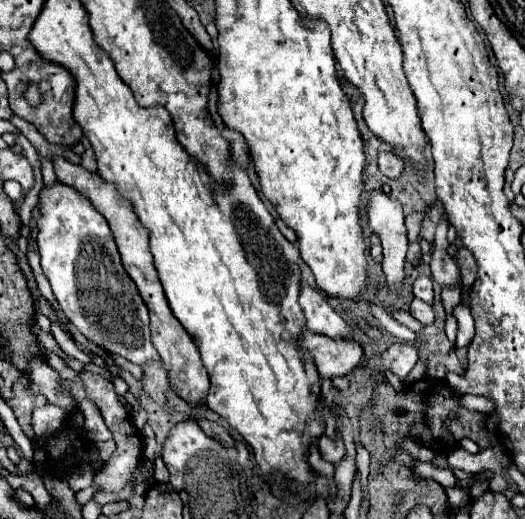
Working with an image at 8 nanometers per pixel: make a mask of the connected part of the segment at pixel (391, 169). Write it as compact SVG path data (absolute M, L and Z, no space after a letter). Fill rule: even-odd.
M380 152L378 156L378 168L384 176L390 176L390 178L398 178L404 170L404 160L398 158L394 152Z

